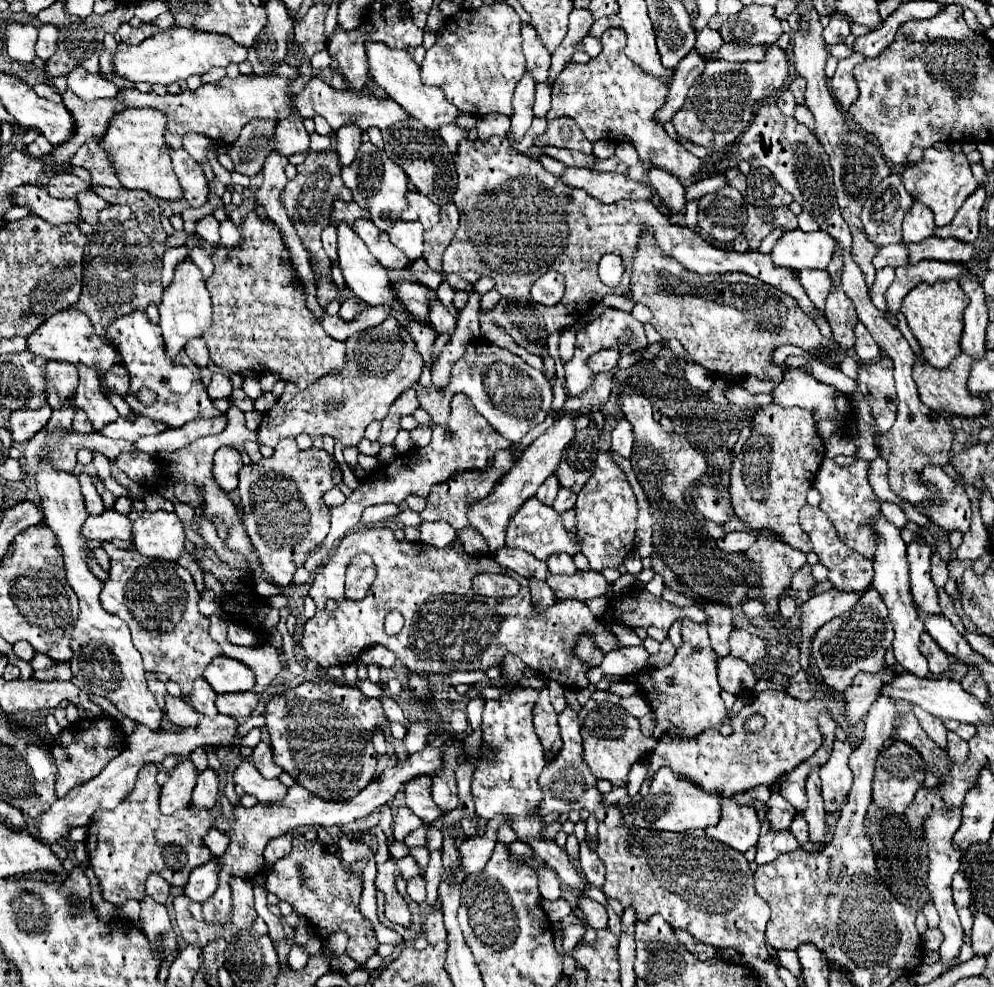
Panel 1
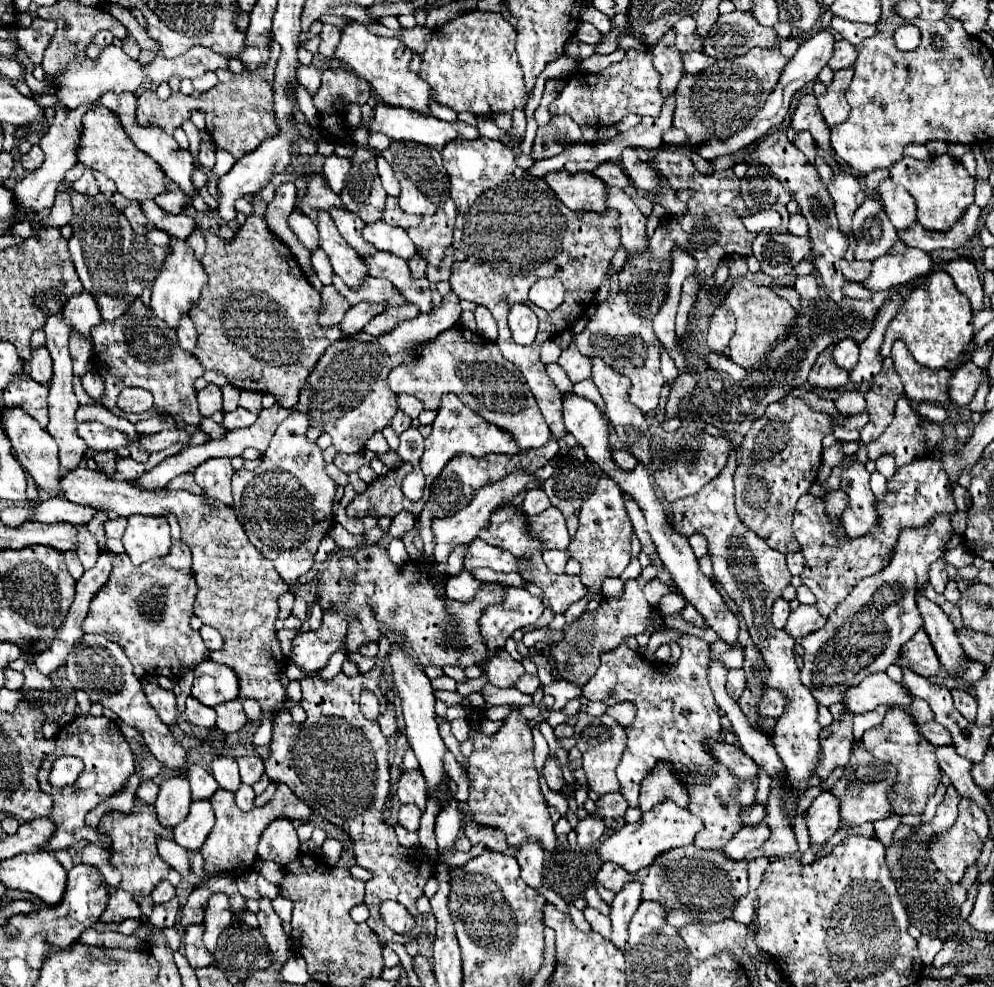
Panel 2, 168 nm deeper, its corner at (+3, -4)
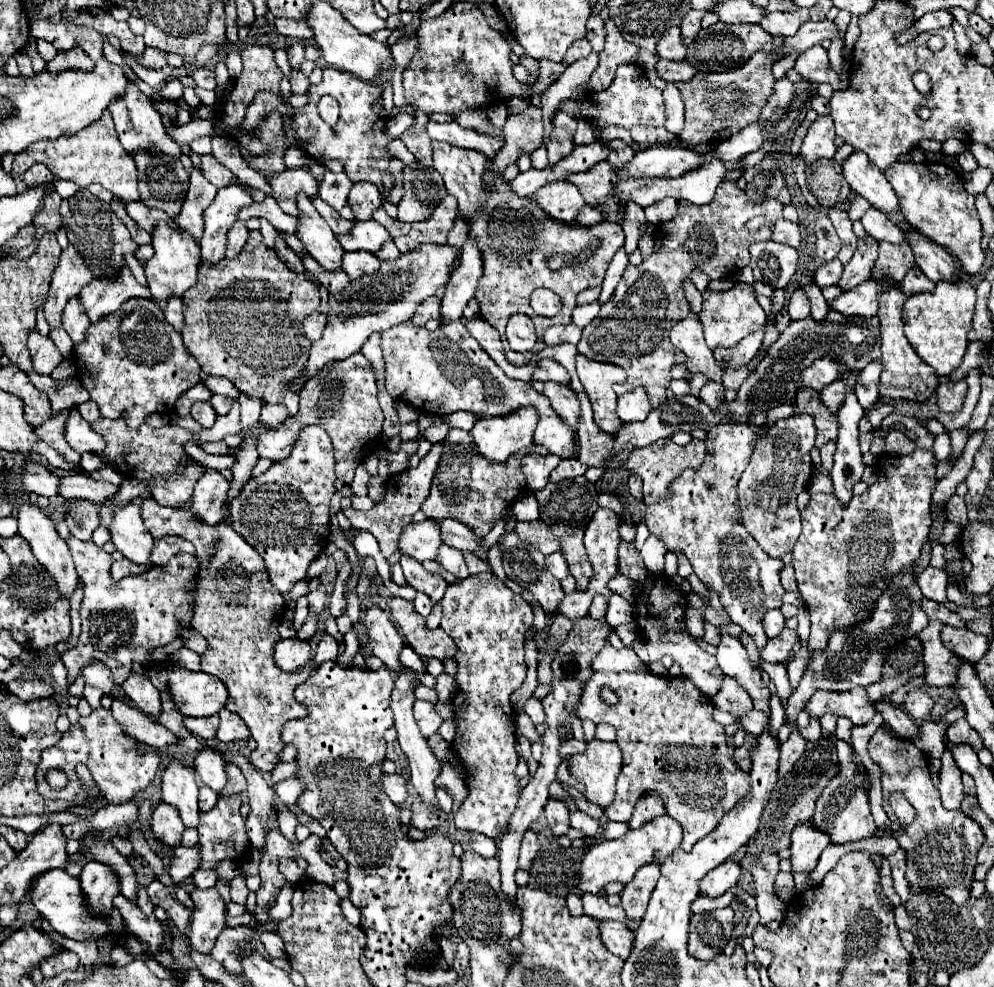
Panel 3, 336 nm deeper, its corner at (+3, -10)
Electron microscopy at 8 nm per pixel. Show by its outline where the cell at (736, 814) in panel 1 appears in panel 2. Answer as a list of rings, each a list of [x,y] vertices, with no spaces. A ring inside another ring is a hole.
[[[682,633],[678,645],[682,647],[682,657],[672,665],[648,661],[626,645],[616,649],[616,653],[604,653],[596,675],[582,687],[582,695],[590,701],[604,701],[608,705],[632,701],[638,709],[634,723],[626,727],[628,745],[616,769],[622,785],[620,793],[626,797],[630,807],[639,806],[640,783],[644,775],[652,771],[658,761],[670,763],[672,769],[682,773],[684,783],[688,785],[692,797],[688,805],[690,813],[704,821],[704,829],[696,835],[694,843],[702,849],[724,851],[728,841],[744,825],[742,811],[754,805],[758,781],[736,779],[702,747],[706,737],[718,739],[722,731],[720,709],[706,679],[710,645],[690,633]]]

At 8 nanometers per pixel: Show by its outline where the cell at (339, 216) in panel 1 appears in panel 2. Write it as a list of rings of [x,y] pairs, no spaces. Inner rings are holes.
[[[316,175],[308,183],[308,197],[299,204],[299,208],[304,213],[306,207],[316,209],[316,211],[330,211],[330,207],[344,207],[344,203],[340,201],[340,197],[336,193],[332,193],[332,189],[328,189],[322,183],[320,175]]]

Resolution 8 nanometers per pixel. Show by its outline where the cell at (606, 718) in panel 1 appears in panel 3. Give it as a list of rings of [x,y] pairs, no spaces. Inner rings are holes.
[[[590,741],[584,753],[568,761],[570,775],[584,783],[584,799],[606,809],[616,795],[616,779],[622,769],[622,751],[616,743]]]

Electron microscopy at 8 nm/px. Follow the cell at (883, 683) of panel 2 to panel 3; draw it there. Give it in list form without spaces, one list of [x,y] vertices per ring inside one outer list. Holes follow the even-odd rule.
[[[854,687],[852,691],[816,691],[806,703],[806,711],[810,717],[822,717],[826,713],[848,717],[854,725],[864,725],[874,717],[874,707],[864,687]]]

